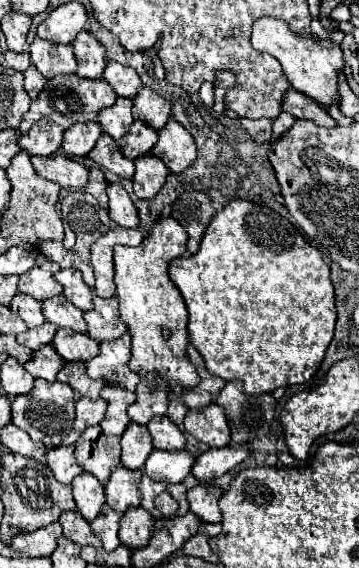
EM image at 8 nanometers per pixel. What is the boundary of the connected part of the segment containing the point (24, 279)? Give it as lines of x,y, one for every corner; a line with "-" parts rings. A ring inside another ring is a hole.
43,254
35,258
35,266
19,276
19,292
29,294
37,300
47,300
51,296
61,294
59,282
55,282
53,274
57,272
57,264
47,260

